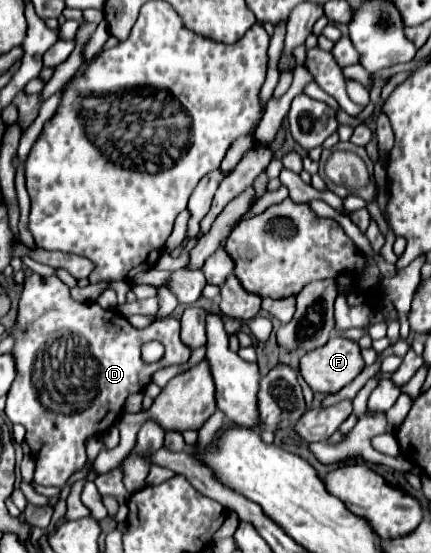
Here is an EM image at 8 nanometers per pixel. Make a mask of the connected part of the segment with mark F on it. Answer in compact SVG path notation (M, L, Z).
M332 337L322 349L300 359L300 373L314 393L338 393L364 369L360 345L352 339Z

